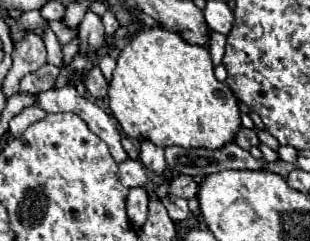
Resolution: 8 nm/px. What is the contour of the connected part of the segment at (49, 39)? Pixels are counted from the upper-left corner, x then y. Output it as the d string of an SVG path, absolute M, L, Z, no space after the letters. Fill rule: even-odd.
M49 26L44 30L42 38L47 51L47 63L52 63L56 67L62 67L62 45L58 43L56 35L50 31Z

